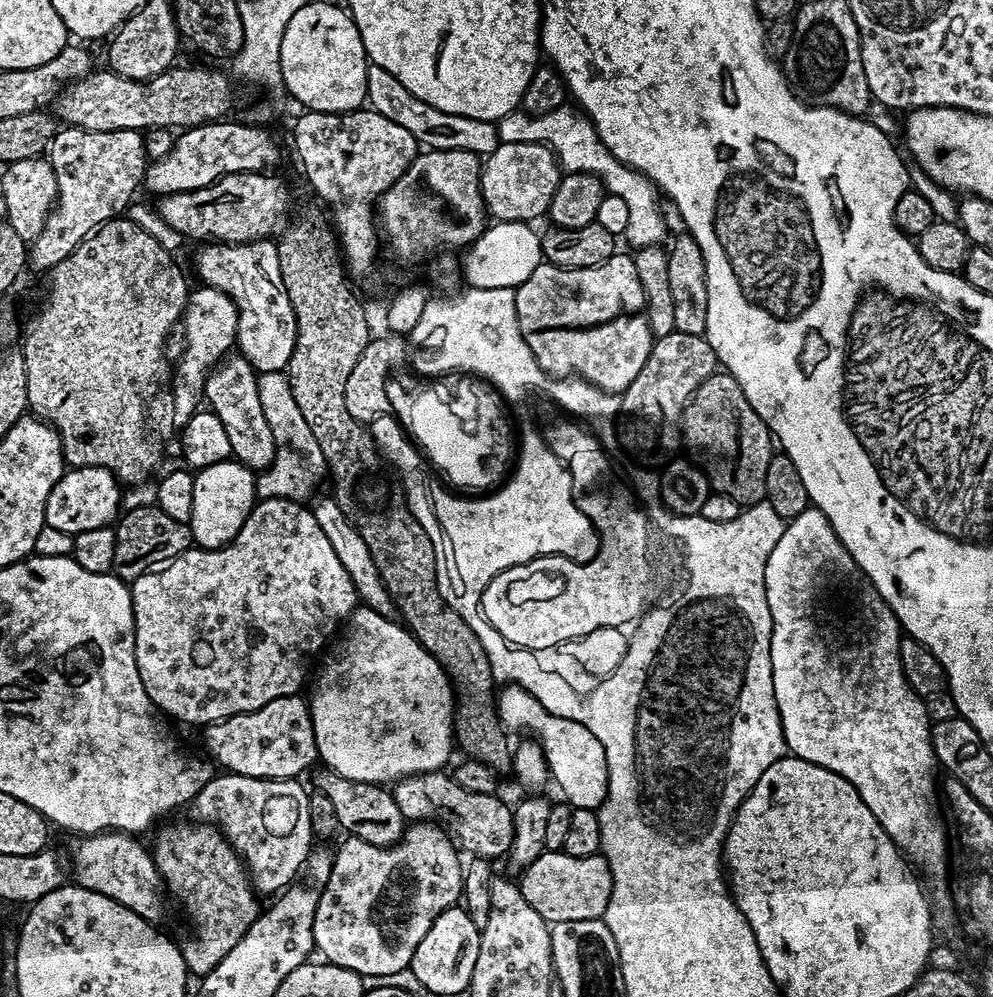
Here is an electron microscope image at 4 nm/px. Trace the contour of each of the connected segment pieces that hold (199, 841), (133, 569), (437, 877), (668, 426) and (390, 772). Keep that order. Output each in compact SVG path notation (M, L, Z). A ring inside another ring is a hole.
M192 824L157 827L156 841L150 844L150 851L158 874L164 879L167 895L184 907L192 923L192 937L182 944L188 971L193 977L203 978L242 942L242 934L250 930L262 911L262 904L256 901L258 893L252 887L252 877L244 861L228 841L211 824Z
M148 502L141 508L132 508L127 512L128 509L115 525L116 541L112 572L118 579L125 582L137 580L142 574L167 564L169 560L178 558L186 549L193 547L191 527L178 522L178 518L170 518L170 514L157 508L155 503Z
M432 822L409 823L400 841L391 848L370 846L370 842L357 836L348 836L345 841L340 849L335 849L330 878L320 892L318 910L314 914L315 951L321 952L327 963L354 970L361 978L397 974L411 965L414 950L418 950L418 942L426 938L426 930L434 926L434 918L447 908L457 907L465 870L461 853L447 831Z
M674 331L659 337L653 343L650 358L646 358L646 366L642 366L638 378L634 378L634 382L630 382L630 386L620 396L618 431L623 451L629 452L634 459L640 460L636 462L644 466L663 466L673 459L679 453L676 451L681 451L682 448L680 422L684 418L684 408L698 386L702 386L702 382L706 382L706 378L710 378L716 371L718 361L707 336Z
M358 606L348 617L342 635L323 653L319 664L320 673L316 676L316 685L312 688L312 696L309 695L307 701L308 709L312 715L312 725L314 726L316 755L322 761L322 764L324 760L323 767L327 771L336 772L342 778L362 784L392 786L395 785L396 781L404 780L408 776L417 776L423 772L438 772L445 767L444 763L447 762L452 748L454 752L454 688L444 667L414 639L403 623L378 614L369 608Z

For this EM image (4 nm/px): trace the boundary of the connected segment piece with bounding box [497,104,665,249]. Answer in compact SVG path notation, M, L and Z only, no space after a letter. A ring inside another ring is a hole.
M565 104L542 115L530 115L517 108L508 112L503 119L497 121L498 139L501 143L538 142L544 144L556 155L563 171L574 173L592 173L598 176L609 195L622 198L626 206L630 206L630 222L626 240L632 243L633 249L651 248L663 245L664 216L656 205L658 190L648 176L644 176L633 168L618 162L596 132L596 128L582 112L573 105Z

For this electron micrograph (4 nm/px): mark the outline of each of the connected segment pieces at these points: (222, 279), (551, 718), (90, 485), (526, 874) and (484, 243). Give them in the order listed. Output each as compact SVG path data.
M261 238L249 240L247 244L208 242L201 248L204 249L196 256L196 272L200 275L199 283L225 292L238 310L235 347L239 355L252 363L257 373L284 372L296 345L296 315L290 306L286 286L282 286L282 270L278 266L275 243L271 239Z
M516 684L501 687L495 701L496 711L500 713L500 722L509 733L533 732L544 757L548 762L551 779L556 780L565 801L573 808L599 809L608 793L608 767L606 766L606 750L602 750L602 742L582 726L582 722L574 722L571 717L562 718L550 714L530 695L525 688Z
M98 466L69 467L64 477L54 486L54 490L50 490L50 498L46 498L45 525L54 530L62 530L71 536L82 534L82 530L109 527L122 512L120 491L122 485L110 470Z
M549 852L538 857L519 873L518 883L522 898L542 916L549 925L558 922L601 919L610 902L612 875L603 855L574 858L565 852Z
M502 220L485 227L474 243L467 245L464 256L464 280L468 288L517 288L542 262L541 233L523 220Z

